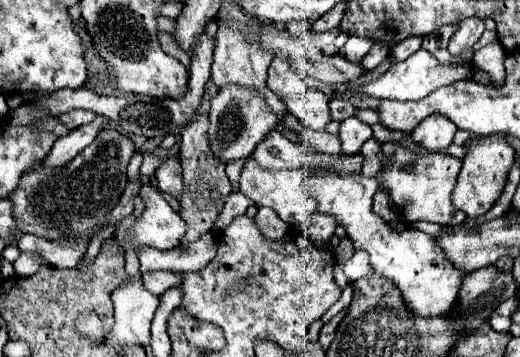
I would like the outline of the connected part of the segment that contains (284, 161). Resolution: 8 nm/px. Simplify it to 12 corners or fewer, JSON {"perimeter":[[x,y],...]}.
{"perimeter":[[270,132],[252,158],[270,170],[362,174],[364,156],[332,156]]}

